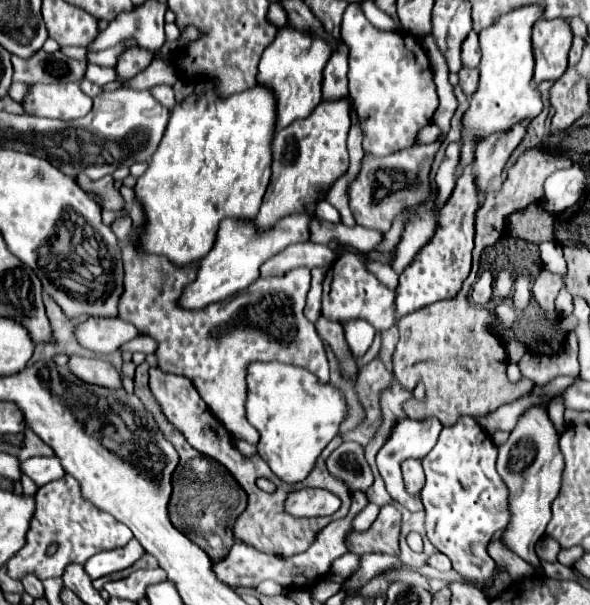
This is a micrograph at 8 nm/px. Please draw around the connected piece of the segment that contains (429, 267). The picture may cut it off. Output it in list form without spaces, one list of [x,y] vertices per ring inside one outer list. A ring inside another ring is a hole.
[[[469,165],[457,179],[453,195],[439,211],[439,227],[433,239],[419,251],[415,261],[399,277],[397,299],[395,299],[397,317],[403,317],[411,311],[417,311],[441,299],[453,299],[459,293],[463,281],[467,279],[471,271],[471,251],[473,251],[473,237],[475,237],[477,207],[481,207],[479,189],[475,185],[473,167]]]

